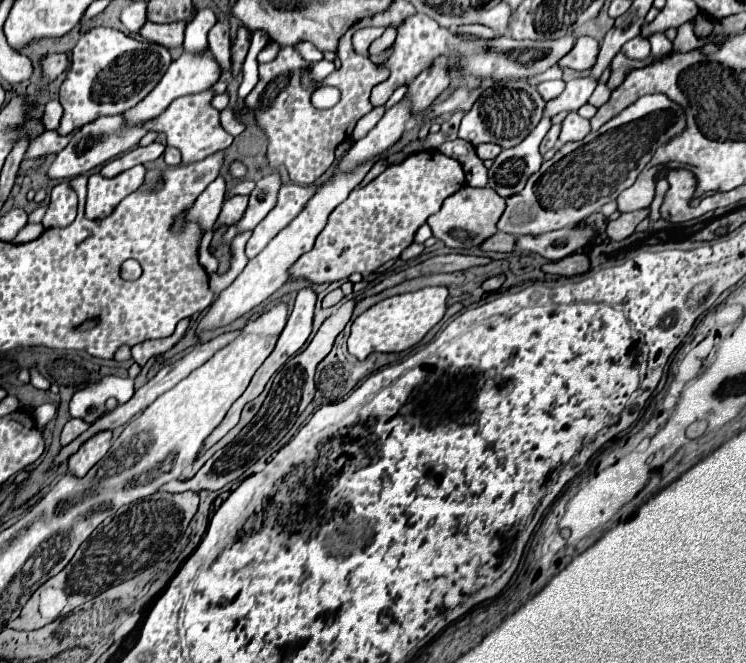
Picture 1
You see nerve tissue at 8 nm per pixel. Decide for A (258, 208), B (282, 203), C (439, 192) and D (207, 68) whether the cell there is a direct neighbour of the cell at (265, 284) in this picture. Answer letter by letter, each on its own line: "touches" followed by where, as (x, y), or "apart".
A: apart
B: touches (287, 224)
C: touches (321, 230)
D: apart

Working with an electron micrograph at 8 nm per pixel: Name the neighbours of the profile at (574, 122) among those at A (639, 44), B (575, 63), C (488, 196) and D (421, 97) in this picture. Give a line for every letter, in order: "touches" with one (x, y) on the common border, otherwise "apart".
A: apart
B: apart
C: apart
D: apart

